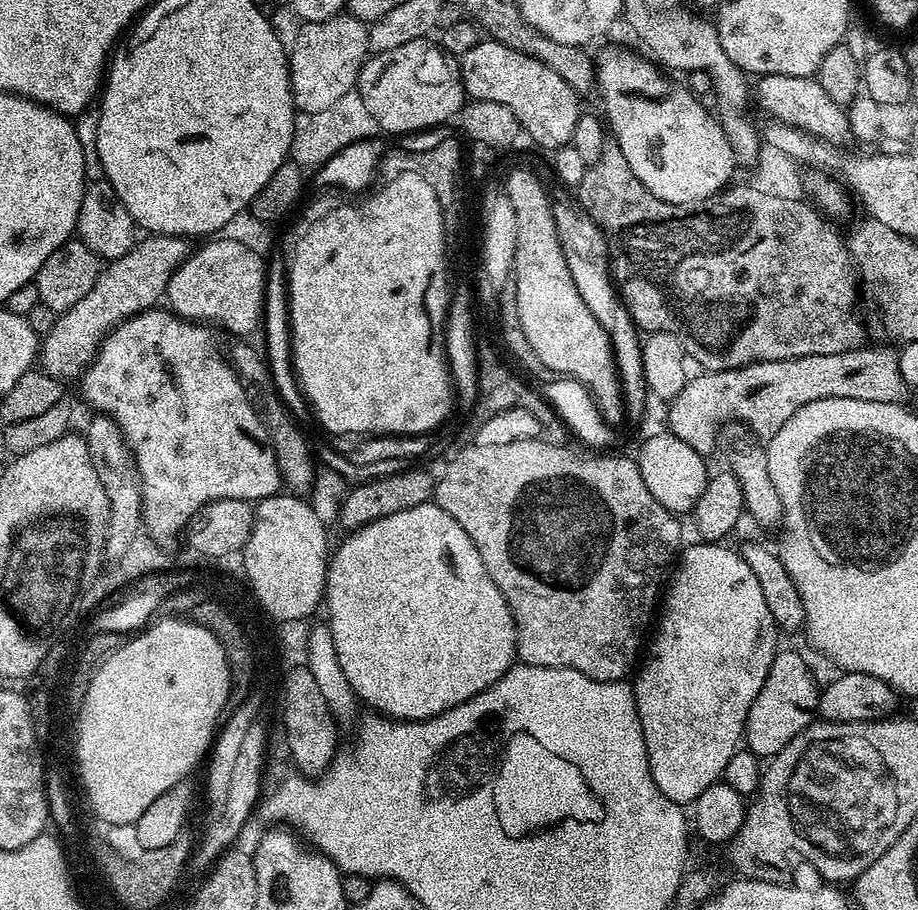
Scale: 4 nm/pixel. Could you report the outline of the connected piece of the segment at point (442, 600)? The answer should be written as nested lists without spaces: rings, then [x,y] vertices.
[[[434,502],[410,506],[410,510],[398,510],[398,514],[390,514],[386,518],[378,518],[374,522],[364,524],[361,528],[349,531],[340,545],[335,545],[328,561],[328,585],[324,587],[328,617],[326,623],[332,631],[334,650],[338,650],[338,662],[342,666],[342,674],[346,674],[346,682],[356,692],[361,701],[369,704],[381,716],[390,720],[429,720],[431,716],[442,714],[470,698],[474,698],[482,690],[494,686],[502,674],[506,674],[517,659],[516,655],[516,623],[512,617],[510,606],[494,586],[490,574],[486,574],[486,566],[482,566],[482,554],[478,554],[478,546],[470,542],[470,534],[446,514]]]

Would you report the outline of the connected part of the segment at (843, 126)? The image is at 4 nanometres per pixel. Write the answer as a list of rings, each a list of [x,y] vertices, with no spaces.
[[[768,75],[757,79],[758,86],[754,88],[754,102],[760,106],[761,110],[770,115],[770,118],[777,123],[786,124],[807,132],[825,142],[834,145],[845,145],[846,140],[851,139],[852,133],[849,126],[847,111],[843,105],[834,102],[830,94],[826,93],[822,84],[815,77],[808,76],[788,76],[788,75]]]

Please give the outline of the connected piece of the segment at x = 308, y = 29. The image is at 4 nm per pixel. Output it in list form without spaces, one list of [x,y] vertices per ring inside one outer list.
[[[347,14],[331,16],[322,22],[299,25],[296,41],[290,44],[288,74],[292,78],[292,103],[301,113],[327,113],[348,91],[357,87],[360,71],[370,55],[369,25]]]

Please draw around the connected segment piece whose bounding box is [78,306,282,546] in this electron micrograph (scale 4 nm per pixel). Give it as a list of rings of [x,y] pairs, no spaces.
[[[164,306],[148,308],[123,320],[113,332],[100,343],[96,351],[96,357],[92,359],[92,365],[85,370],[78,387],[84,391],[84,400],[90,407],[96,408],[97,413],[109,416],[111,420],[120,427],[120,433],[128,443],[128,449],[136,460],[136,473],[140,476],[140,510],[142,513],[143,531],[161,546],[168,546],[168,543],[176,535],[183,533],[188,525],[192,523],[192,517],[205,508],[207,504],[213,504],[216,500],[247,500],[259,502],[268,496],[275,496],[281,491],[282,481],[279,472],[278,462],[275,458],[275,451],[269,443],[270,435],[265,427],[261,413],[248,401],[249,389],[245,381],[237,375],[235,369],[226,359],[225,353],[220,353],[216,340],[212,337],[213,329],[207,324],[183,320],[181,316]]]

